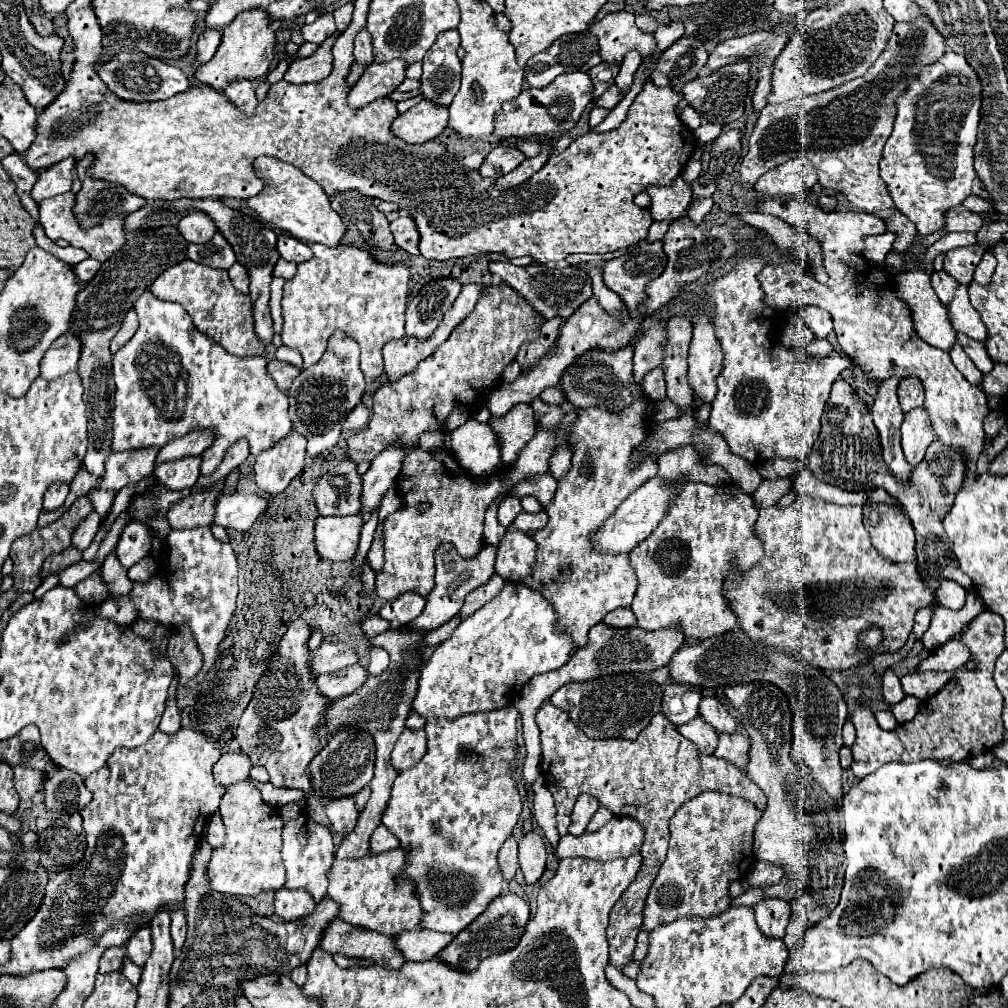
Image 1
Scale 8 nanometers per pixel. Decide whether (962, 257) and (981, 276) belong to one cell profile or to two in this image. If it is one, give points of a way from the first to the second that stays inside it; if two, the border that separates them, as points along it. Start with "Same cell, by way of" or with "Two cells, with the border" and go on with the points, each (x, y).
Two cells, with the border (973, 281), (974, 272), (976, 271), (978, 264), (980, 264), (980, 262), (982, 261), (983, 253), (986, 253), (988, 249)

